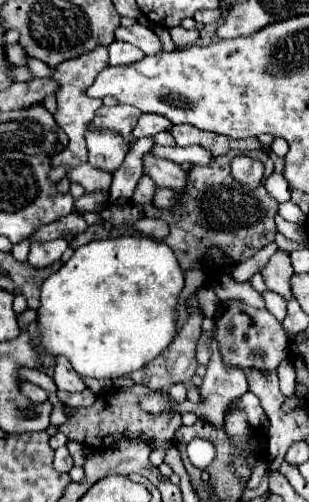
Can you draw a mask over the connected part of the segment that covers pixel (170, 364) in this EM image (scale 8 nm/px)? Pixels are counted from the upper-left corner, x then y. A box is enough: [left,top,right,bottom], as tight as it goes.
[127,314,203,392]

